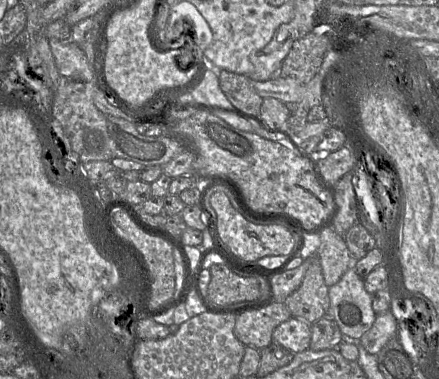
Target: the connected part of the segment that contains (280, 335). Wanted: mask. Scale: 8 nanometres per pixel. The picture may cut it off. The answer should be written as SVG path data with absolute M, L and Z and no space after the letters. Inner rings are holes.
M292 316L274 329L272 342L283 346L294 354L305 351L309 349L311 342L311 325Z

